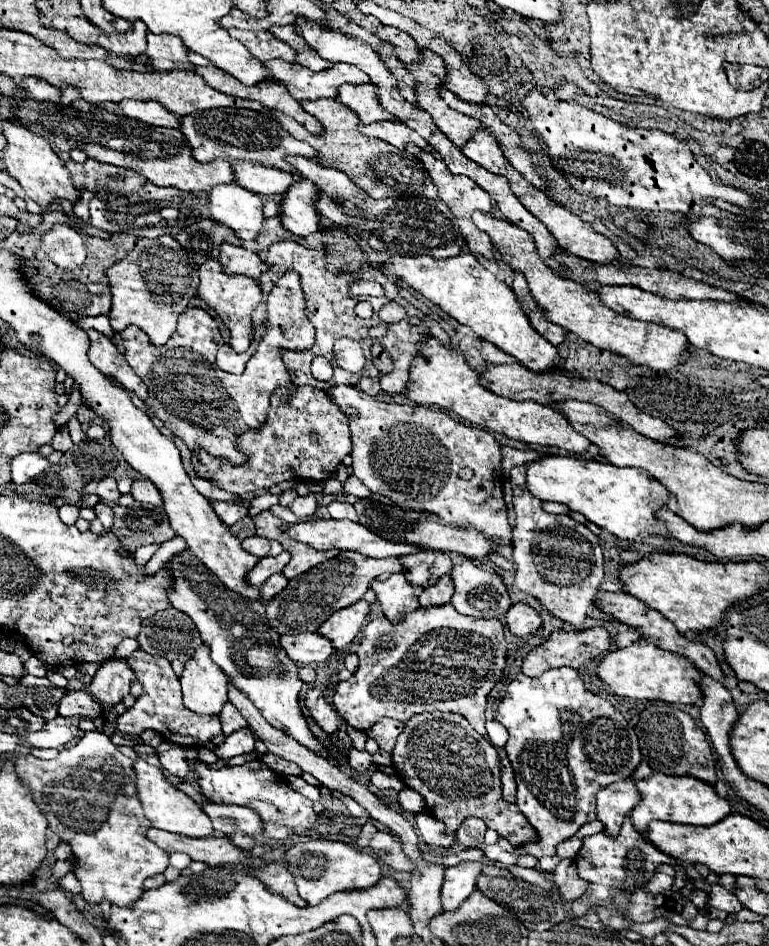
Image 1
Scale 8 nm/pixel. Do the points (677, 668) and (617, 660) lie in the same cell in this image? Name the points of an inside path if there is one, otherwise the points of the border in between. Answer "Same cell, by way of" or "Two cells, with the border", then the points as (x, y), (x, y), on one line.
Same cell, by way of (648, 662)

